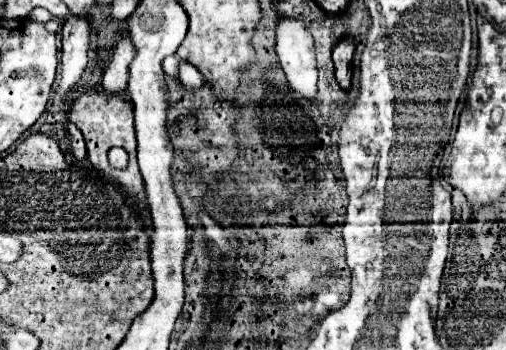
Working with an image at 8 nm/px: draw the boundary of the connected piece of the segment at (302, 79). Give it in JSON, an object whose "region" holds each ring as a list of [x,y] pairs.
{"region":[[[281,16],[277,22],[275,50],[289,86],[305,98],[317,94],[317,66],[315,46],[307,24],[297,16]]]}

